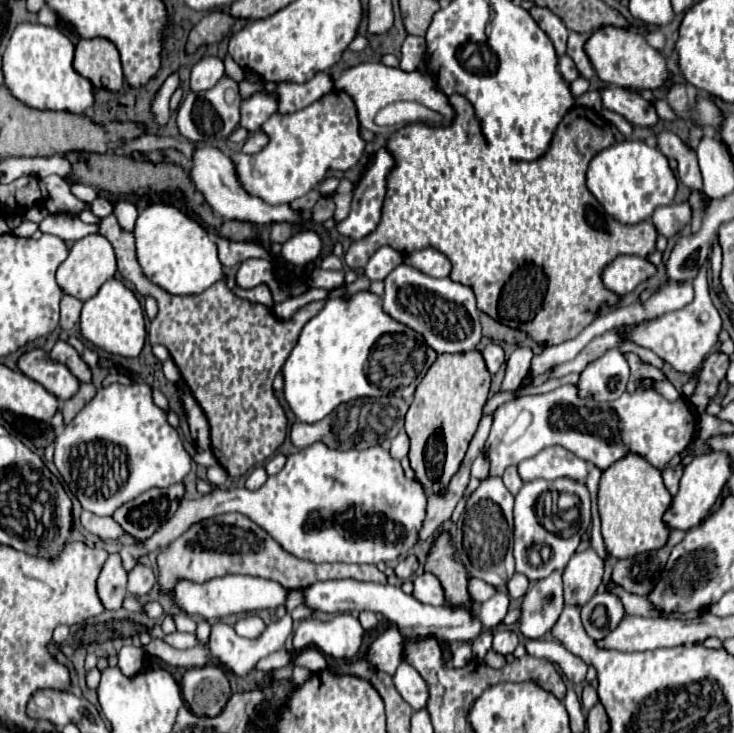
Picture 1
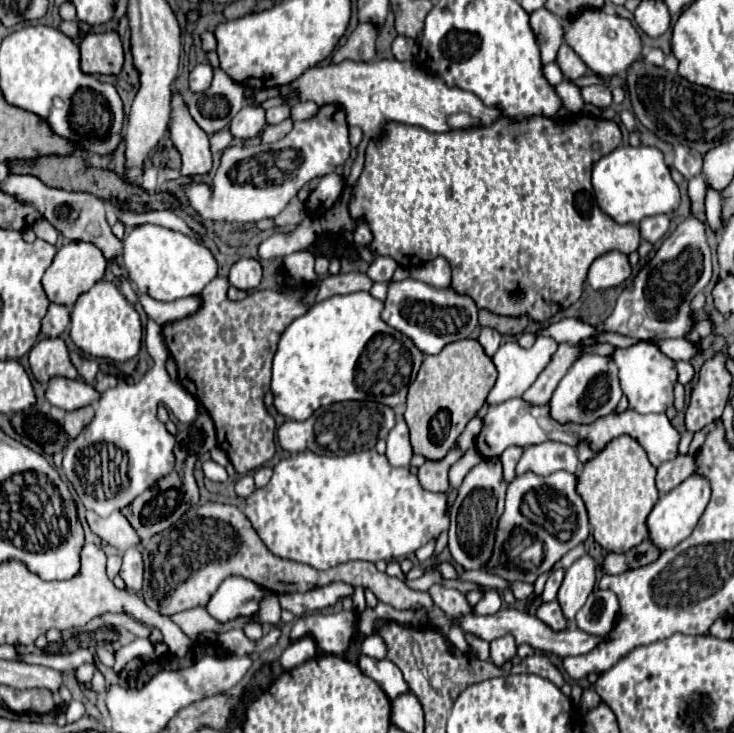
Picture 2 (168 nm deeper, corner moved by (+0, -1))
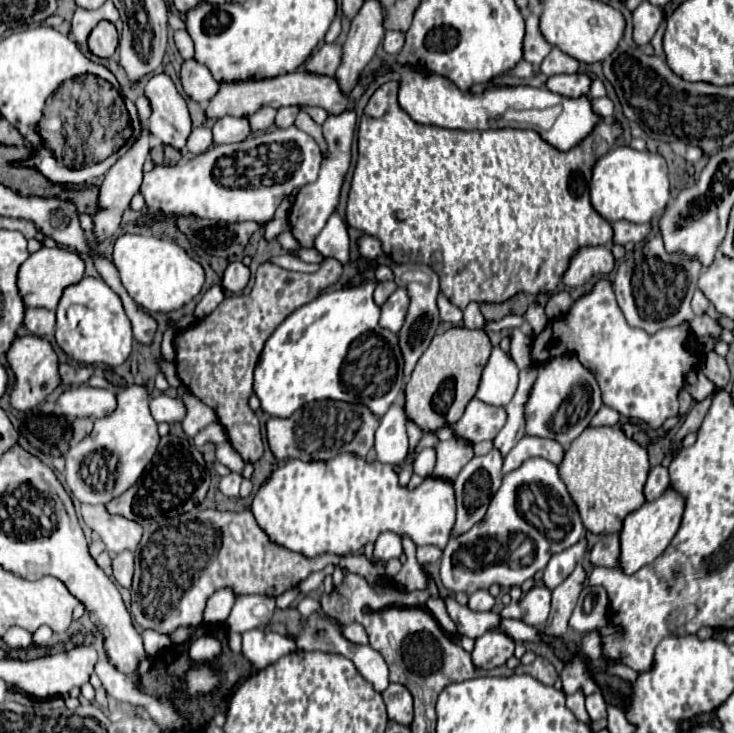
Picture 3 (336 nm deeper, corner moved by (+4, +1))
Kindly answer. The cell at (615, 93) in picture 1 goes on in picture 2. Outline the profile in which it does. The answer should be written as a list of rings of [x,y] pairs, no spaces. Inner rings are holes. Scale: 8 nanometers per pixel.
[[[593,84],[593,86],[585,86],[581,88],[581,96],[585,102],[597,106],[597,108],[605,108],[611,106],[613,98],[611,98],[611,90],[603,84]]]

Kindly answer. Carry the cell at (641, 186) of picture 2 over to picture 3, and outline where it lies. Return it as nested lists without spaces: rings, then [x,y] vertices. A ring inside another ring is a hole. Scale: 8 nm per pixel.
[[[617,146],[597,160],[593,168],[593,180],[591,180],[591,204],[607,222],[615,222],[615,220],[627,220],[635,224],[649,222],[655,214],[663,212],[667,200],[669,200],[669,178],[667,178],[667,164],[663,156],[647,150],[639,152],[629,146]]]

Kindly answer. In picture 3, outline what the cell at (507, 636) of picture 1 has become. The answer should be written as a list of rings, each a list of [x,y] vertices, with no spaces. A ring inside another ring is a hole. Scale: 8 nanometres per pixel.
[[[491,630],[475,640],[471,660],[477,668],[491,670],[505,664],[513,656],[513,648],[515,648],[515,642],[511,642],[507,634],[499,630]]]

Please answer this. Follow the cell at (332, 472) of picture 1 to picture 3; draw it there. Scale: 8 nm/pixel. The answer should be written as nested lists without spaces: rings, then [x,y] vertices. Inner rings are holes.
[[[341,454],[331,458],[329,462],[289,460],[285,466],[273,470],[271,478],[259,488],[251,510],[259,526],[269,534],[273,542],[309,558],[323,552],[331,552],[337,556],[359,552],[369,540],[375,542],[377,536],[387,530],[399,536],[407,534],[417,546],[433,544],[445,548],[455,524],[455,492],[451,480],[443,480],[437,476],[427,476],[419,488],[409,492],[407,488],[399,486],[393,466],[377,460],[369,464],[353,454]]]

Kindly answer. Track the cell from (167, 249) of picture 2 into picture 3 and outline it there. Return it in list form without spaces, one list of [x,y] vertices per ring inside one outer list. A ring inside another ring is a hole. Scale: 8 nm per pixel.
[[[119,236],[113,246],[113,264],[119,270],[121,284],[125,286],[129,296],[147,312],[169,314],[173,310],[179,310],[199,294],[205,282],[205,272],[199,262],[195,262],[175,242],[161,240],[155,236]]]

